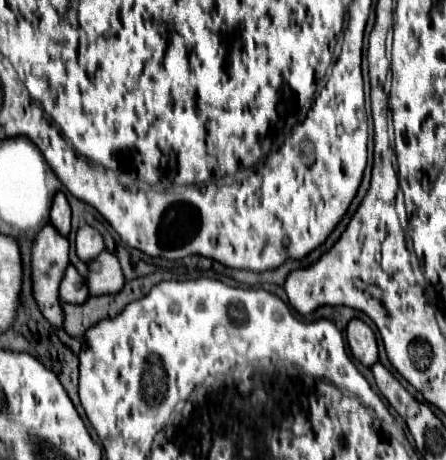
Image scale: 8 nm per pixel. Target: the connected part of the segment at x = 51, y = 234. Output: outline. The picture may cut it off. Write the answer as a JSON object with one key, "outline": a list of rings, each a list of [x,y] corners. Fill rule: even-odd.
{"outline":[[[47,224],[37,234],[33,244],[33,294],[43,312],[43,316],[55,326],[63,328],[63,306],[59,302],[59,282],[63,280],[63,270],[69,266],[69,240],[55,230],[55,226]]]}

